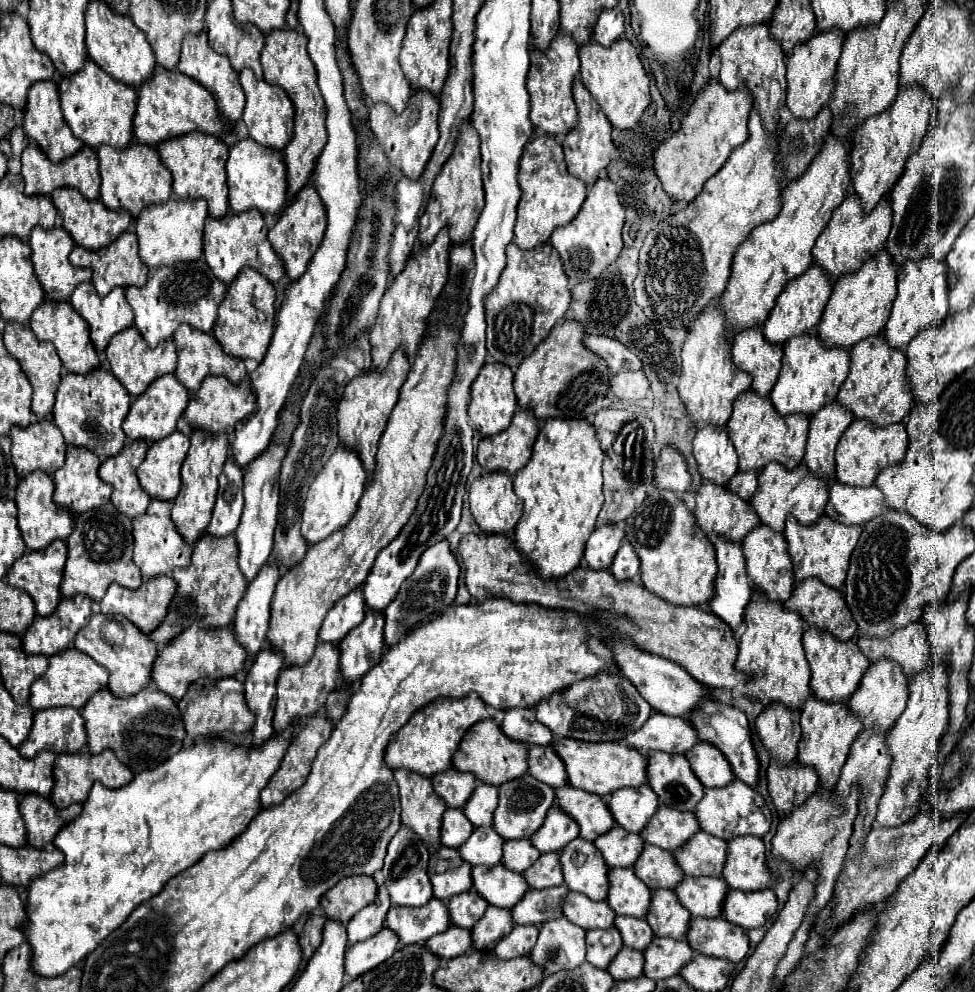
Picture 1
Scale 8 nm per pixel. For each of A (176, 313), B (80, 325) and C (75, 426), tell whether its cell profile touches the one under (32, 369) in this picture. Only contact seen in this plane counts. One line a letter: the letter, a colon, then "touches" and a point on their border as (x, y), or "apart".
A: apart
B: touches (47, 342)
C: touches (54, 393)

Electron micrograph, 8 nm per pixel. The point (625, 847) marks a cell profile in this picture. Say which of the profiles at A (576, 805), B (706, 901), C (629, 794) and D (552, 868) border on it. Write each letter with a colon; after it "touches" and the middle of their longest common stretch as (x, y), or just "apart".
A: touches (603, 833)
B: apart
C: touches (625, 829)
D: apart

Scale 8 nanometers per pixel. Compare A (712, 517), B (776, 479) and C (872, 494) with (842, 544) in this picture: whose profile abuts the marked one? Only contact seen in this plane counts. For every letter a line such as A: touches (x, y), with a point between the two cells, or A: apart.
A: apart
B: touches (800, 523)
C: touches (841, 523)

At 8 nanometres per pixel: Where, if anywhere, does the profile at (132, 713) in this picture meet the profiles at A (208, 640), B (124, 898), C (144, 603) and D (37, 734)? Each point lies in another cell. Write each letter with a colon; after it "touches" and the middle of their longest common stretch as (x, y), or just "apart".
A: touches (164, 692)
B: touches (158, 765)
C: apart
D: touches (84, 729)

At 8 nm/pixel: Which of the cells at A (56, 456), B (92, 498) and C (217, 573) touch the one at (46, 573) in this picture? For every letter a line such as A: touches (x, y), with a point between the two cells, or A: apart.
A: apart
B: apart
C: apart

